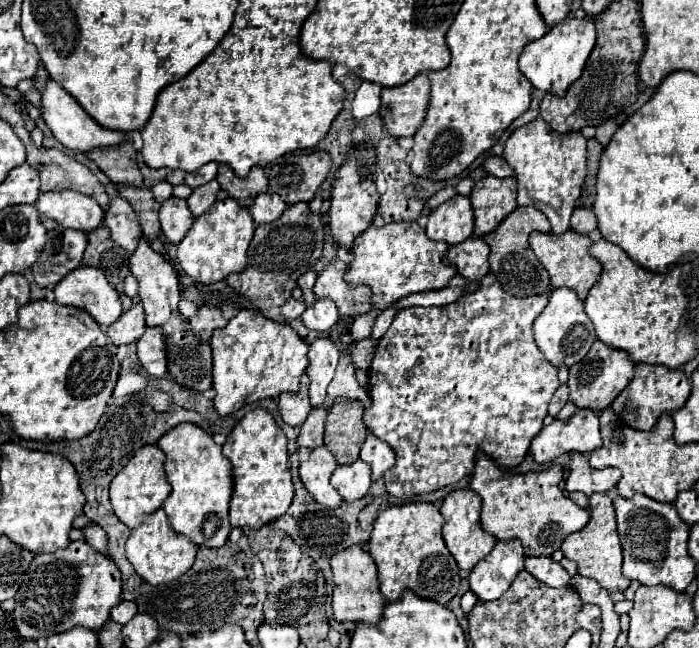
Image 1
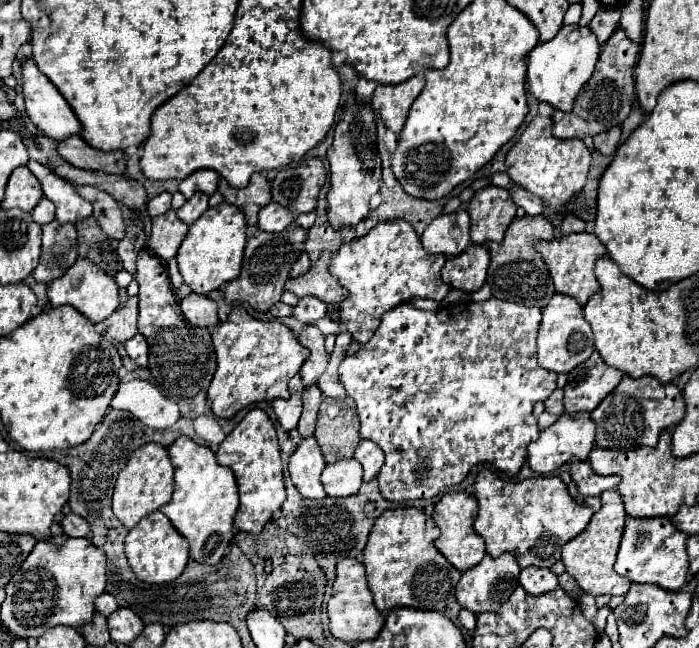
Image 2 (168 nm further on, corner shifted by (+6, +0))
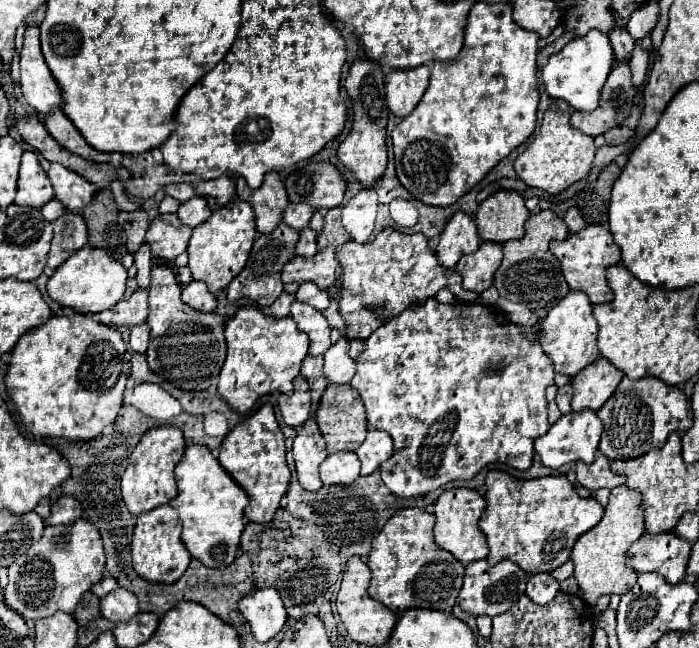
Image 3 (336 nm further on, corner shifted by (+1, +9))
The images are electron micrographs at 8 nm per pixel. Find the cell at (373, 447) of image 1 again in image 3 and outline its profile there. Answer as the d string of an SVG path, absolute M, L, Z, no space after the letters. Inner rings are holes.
M370 430L366 440L362 442L362 446L356 450L360 462L362 462L362 476L372 474L374 470L380 468L380 464L384 460L388 460L392 456L392 438L386 432L378 432L378 430Z

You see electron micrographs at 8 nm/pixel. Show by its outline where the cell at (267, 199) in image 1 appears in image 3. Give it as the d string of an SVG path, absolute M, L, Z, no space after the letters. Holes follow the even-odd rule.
M290 202L290 204L284 208L282 222L288 224L290 228L294 228L294 230L302 230L302 228L308 226L308 220L310 220L312 212L314 212L312 206L306 206L306 204L302 204L302 202L300 202L300 204L292 204L292 202Z

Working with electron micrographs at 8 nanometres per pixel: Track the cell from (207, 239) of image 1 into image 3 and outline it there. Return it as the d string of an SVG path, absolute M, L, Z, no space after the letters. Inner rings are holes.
M234 198L228 204L220 206L212 216L196 226L190 236L188 244L188 268L194 276L194 280L206 282L208 290L216 294L218 290L226 288L234 276L240 274L240 270L246 266L250 248L256 238L256 224L254 224L254 212L250 202Z

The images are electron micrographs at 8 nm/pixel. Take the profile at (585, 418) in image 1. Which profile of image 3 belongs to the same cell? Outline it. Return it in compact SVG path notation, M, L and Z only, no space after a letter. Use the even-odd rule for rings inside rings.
M592 410L570 412L570 414L562 414L544 436L536 438L534 450L540 456L542 464L548 468L554 468L554 470L568 462L574 462L574 460L582 460L582 462L590 464L596 458L600 434L602 434L602 422L596 416L596 412L592 412Z

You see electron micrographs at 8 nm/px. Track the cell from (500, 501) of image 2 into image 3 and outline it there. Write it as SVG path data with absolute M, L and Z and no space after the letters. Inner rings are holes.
M490 470L486 474L486 510L480 518L490 546L488 562L496 564L508 558L524 572L552 572L570 558L578 536L596 526L602 514L604 508L592 496L578 496L564 474L518 480L508 472Z

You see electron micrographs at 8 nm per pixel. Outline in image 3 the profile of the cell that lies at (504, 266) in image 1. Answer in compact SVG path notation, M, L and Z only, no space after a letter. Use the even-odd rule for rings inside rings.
M540 210L536 214L530 214L526 220L526 234L520 240L508 240L502 244L504 260L494 276L494 286L498 288L502 298L508 298L512 302L520 302L532 312L538 314L538 318L544 318L566 294L568 284L560 272L558 258L548 250L550 240L564 240L568 236L568 228L562 222L560 216L556 216L552 210Z

